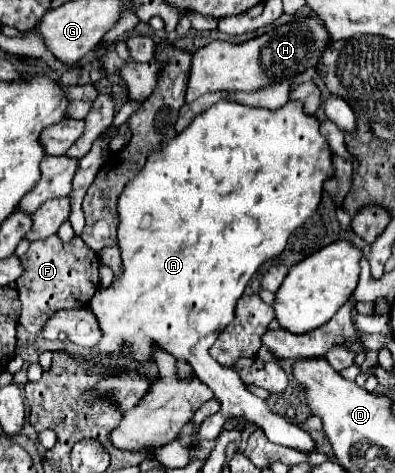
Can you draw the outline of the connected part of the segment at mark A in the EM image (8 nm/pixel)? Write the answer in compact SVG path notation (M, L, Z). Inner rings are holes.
M221 100L199 114L177 138L165 142L157 154L149 154L145 170L125 186L125 192L121 192L117 200L117 242L123 272L107 288L99 288L89 302L89 310L103 334L95 352L101 356L125 354L145 364L155 360L153 348L157 346L173 358L191 364L193 372L221 402L219 412L223 418L245 418L261 428L273 444L307 454L315 452L317 442L309 432L293 424L285 414L273 412L265 400L251 394L237 372L223 368L209 356L209 348L233 320L237 300L251 276L265 260L279 256L291 232L317 210L323 182L331 170L329 144L319 134L319 122L303 114L299 102L285 104L277 112L271 112Z

